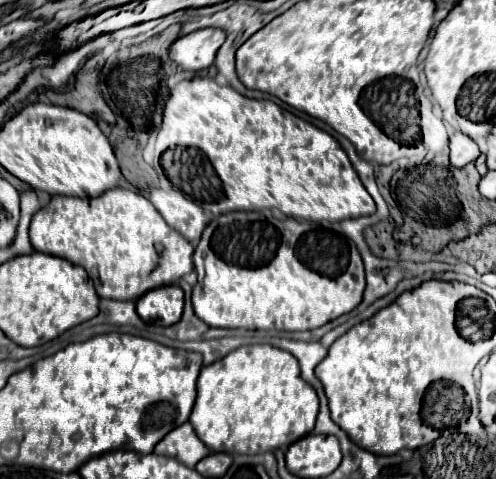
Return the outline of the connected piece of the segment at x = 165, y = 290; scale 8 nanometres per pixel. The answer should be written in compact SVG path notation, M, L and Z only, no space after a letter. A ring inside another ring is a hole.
M176 284L156 288L136 302L136 310L146 324L172 326L184 312L184 292Z

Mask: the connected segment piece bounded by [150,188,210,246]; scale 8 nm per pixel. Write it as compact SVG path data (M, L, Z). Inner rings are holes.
M160 188L150 190L150 202L164 216L170 228L180 232L194 246L200 242L200 236L210 220L200 206L188 200L182 192L166 192Z

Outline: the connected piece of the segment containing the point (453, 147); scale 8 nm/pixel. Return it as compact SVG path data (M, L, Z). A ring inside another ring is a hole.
M462 132L450 136L450 162L454 166L464 168L466 164L474 162L478 156L480 156L480 148L470 136L464 136Z

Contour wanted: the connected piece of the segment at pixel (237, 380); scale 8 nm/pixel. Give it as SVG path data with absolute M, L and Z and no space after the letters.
M254 344L202 368L190 424L212 452L260 454L308 436L318 410L316 390L302 378L298 360L270 344Z

